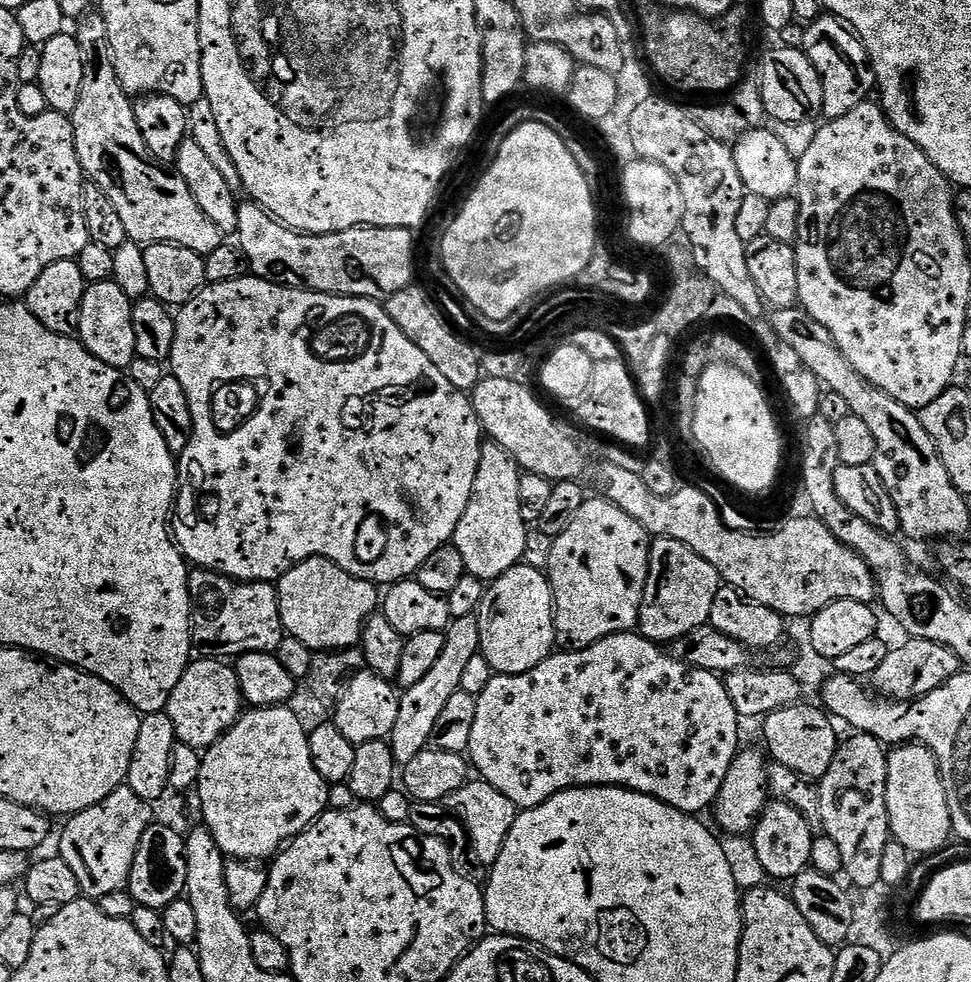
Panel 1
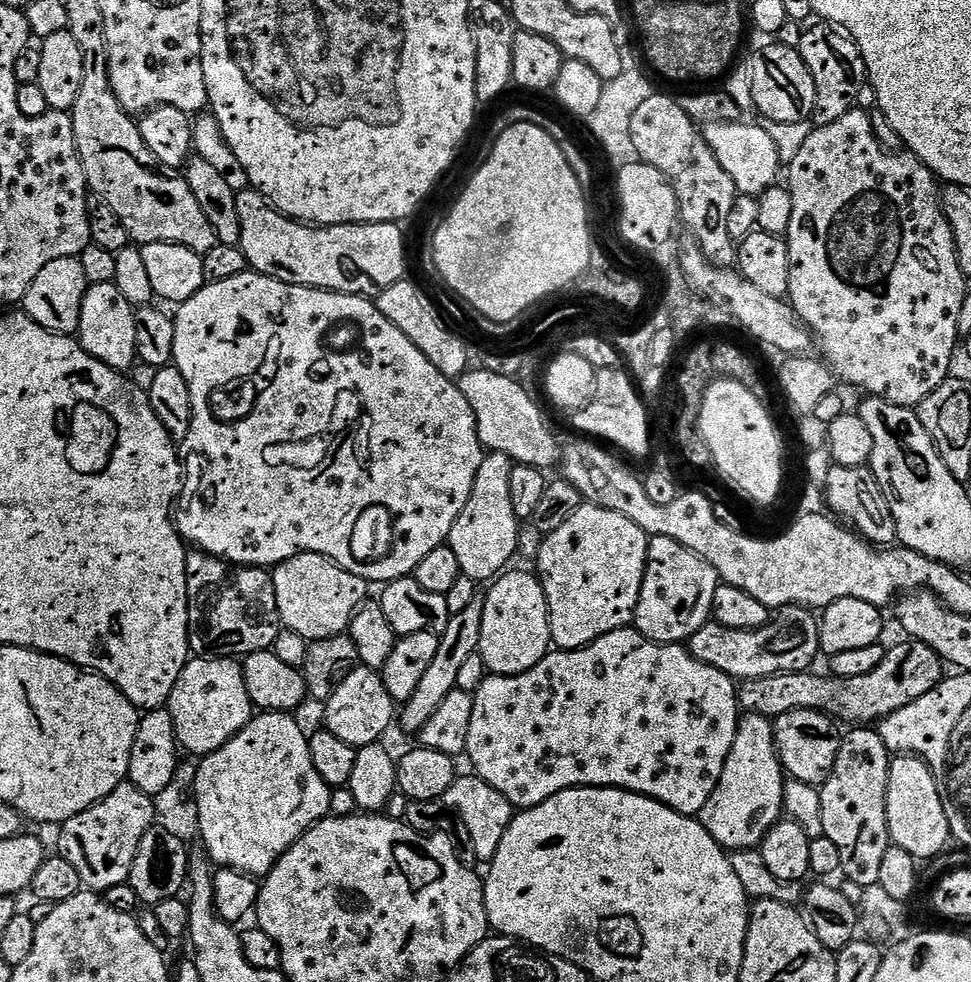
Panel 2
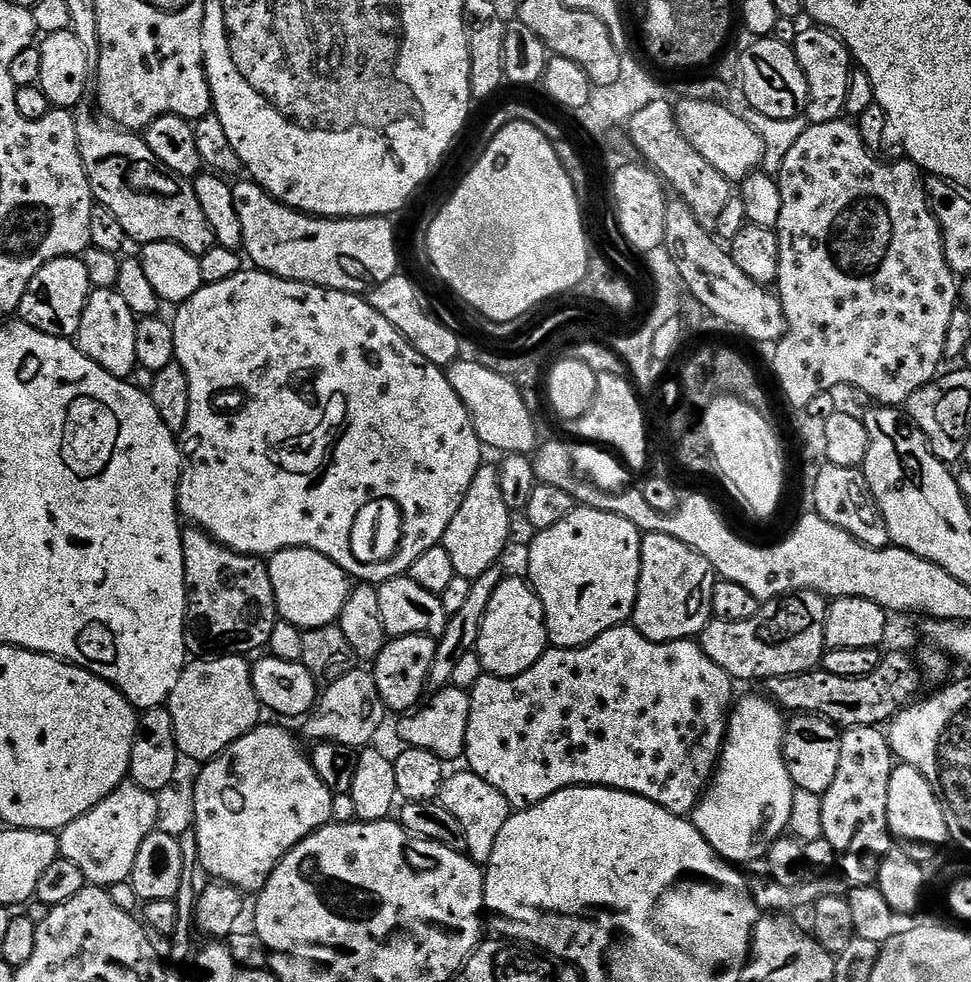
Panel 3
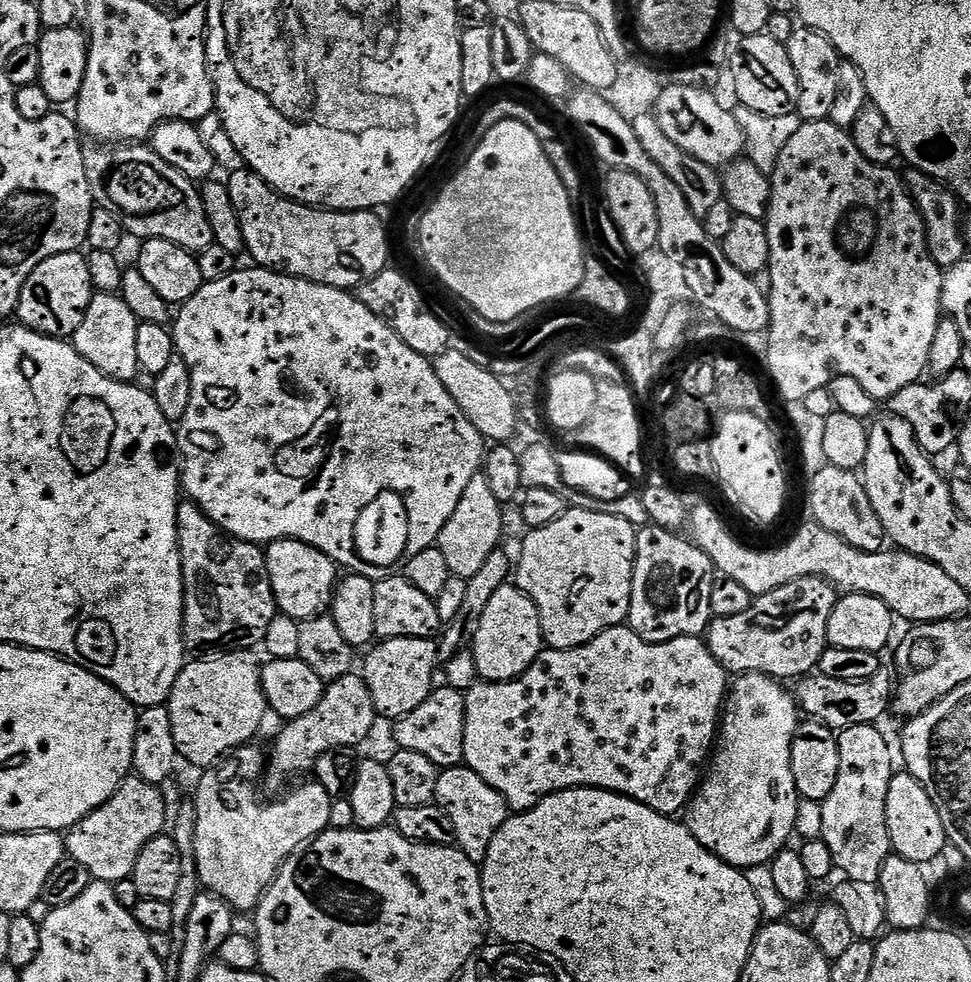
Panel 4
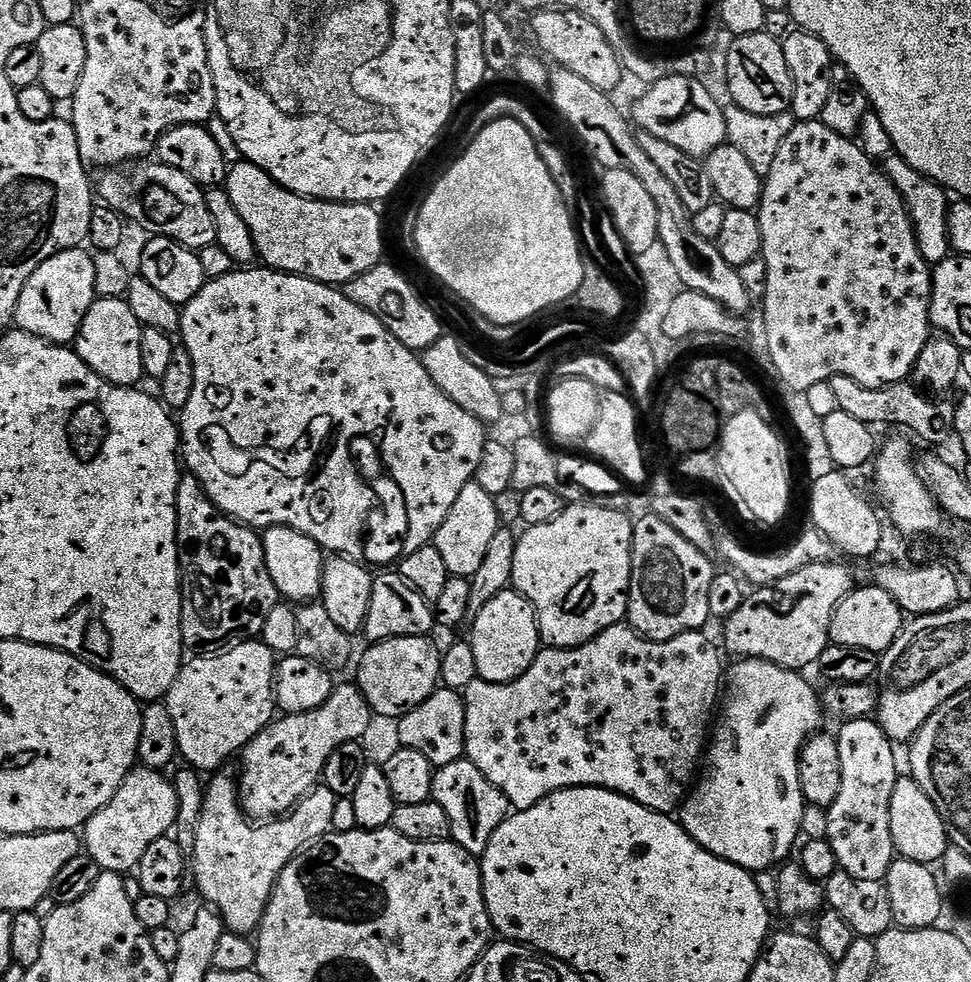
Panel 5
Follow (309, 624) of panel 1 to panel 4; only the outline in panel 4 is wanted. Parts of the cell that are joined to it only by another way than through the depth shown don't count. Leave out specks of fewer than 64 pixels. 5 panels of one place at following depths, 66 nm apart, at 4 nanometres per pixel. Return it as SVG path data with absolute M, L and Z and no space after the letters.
M276 540L267 545L264 557L279 615L302 621L325 615L331 609L338 583L338 566L322 554L322 550L297 540Z

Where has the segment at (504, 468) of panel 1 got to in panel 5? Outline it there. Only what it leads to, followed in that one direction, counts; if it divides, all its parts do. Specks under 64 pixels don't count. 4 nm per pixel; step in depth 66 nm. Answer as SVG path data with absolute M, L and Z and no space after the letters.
M470 483L462 486L462 494L458 494L454 506L450 506L450 514L446 514L446 522L438 526L434 543L438 554L446 561L449 576L466 576L471 578L478 566L482 566L482 558L486 558L486 550L494 534L501 527L498 512L495 510L495 498L486 494L482 486Z

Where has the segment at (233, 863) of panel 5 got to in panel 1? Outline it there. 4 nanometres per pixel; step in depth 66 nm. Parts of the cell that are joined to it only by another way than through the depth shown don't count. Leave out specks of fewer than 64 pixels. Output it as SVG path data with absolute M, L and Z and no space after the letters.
M292 706L253 708L239 716L230 730L218 738L200 757L200 777L195 795L200 795L203 827L218 842L225 857L234 860L264 862L275 857L287 841L314 823L328 808L329 784L314 770L310 758L309 729L304 728Z

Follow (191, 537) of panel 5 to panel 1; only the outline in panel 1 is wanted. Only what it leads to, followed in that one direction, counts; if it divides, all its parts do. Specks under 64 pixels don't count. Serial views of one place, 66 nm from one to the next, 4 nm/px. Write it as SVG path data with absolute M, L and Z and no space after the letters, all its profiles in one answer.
M207 568L189 571L192 599L192 642L201 653L216 658L235 658L247 652L271 652L284 641L277 585L262 580L231 580Z

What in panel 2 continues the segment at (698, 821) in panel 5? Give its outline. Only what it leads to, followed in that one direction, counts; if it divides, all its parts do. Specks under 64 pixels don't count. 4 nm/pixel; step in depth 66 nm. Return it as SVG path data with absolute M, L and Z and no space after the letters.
M748 714L736 726L734 746L722 778L699 814L701 826L725 850L759 849L766 834L782 818L786 773L776 752L776 733L769 717Z

